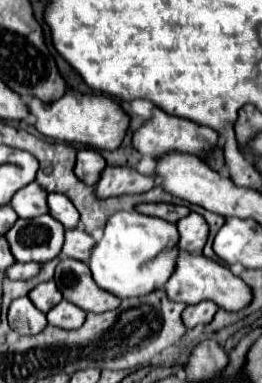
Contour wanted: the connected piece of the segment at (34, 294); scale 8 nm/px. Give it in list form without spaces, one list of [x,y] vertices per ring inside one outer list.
[[[45,281],[45,283],[39,283],[35,289],[31,289],[29,299],[31,299],[43,313],[47,313],[53,305],[57,305],[57,303],[61,301],[61,293],[59,293],[55,281]]]

